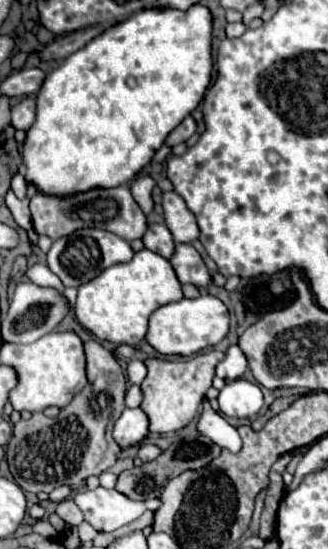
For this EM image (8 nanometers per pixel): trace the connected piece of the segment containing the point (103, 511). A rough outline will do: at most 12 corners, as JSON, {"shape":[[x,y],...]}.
{"shape":[[96,487],[74,503],[96,531],[136,521],[158,499],[134,501],[116,489]]}

